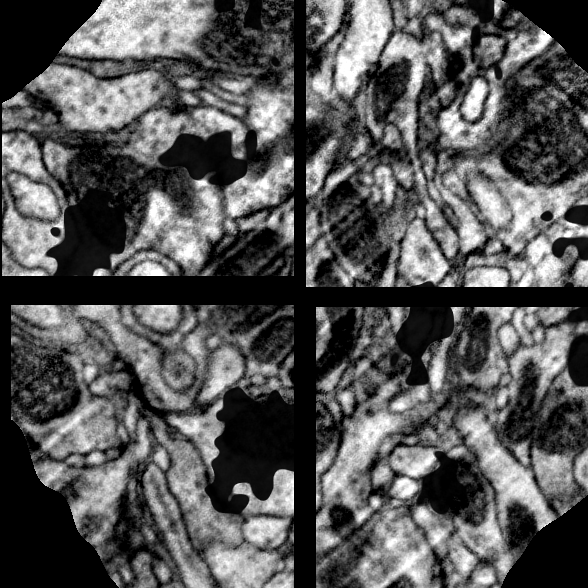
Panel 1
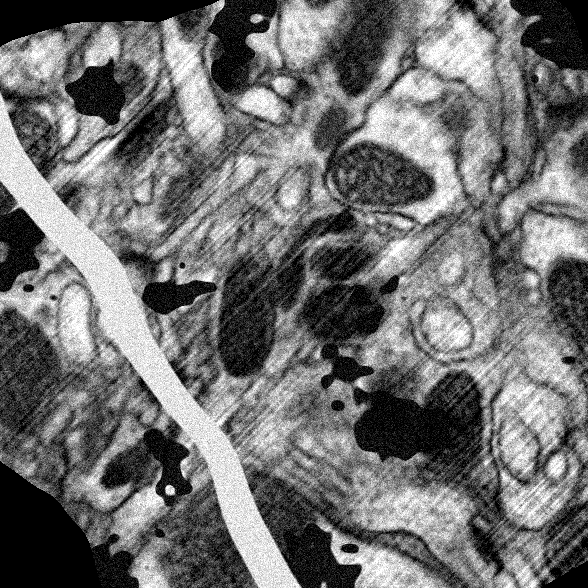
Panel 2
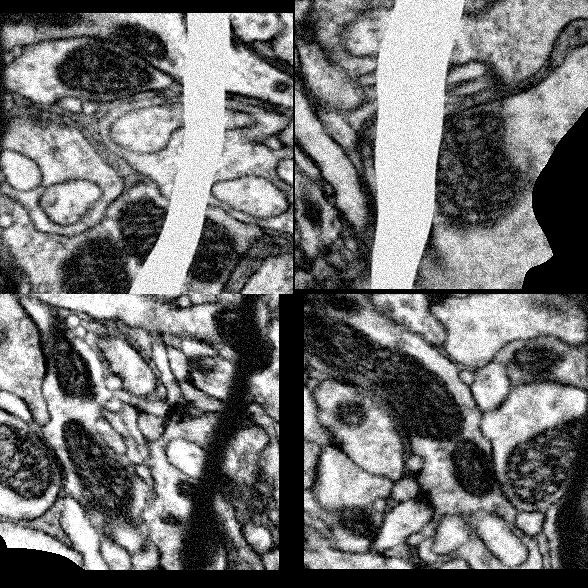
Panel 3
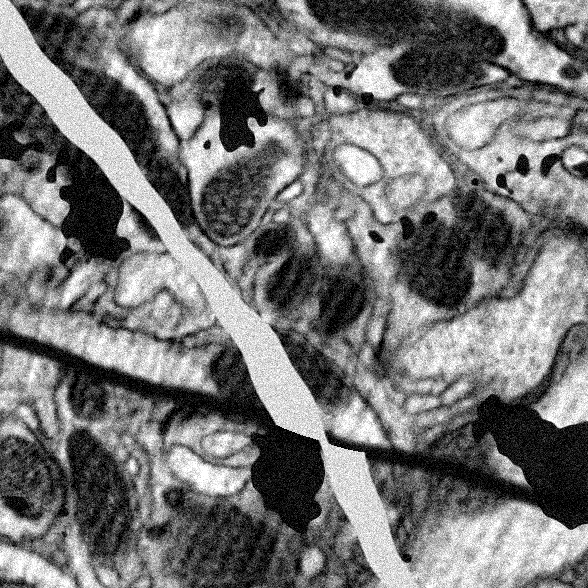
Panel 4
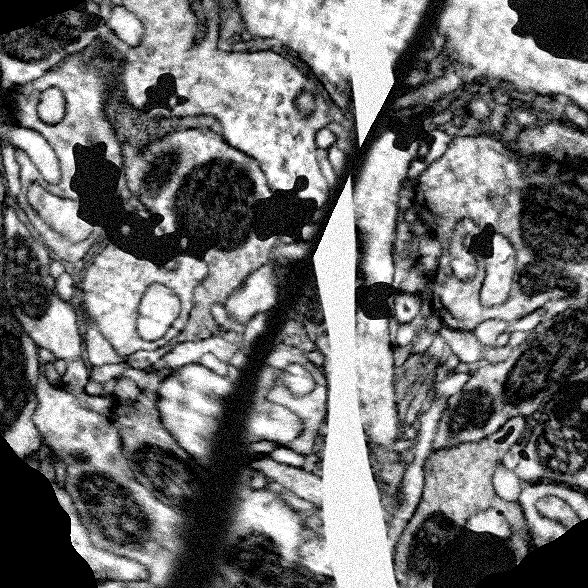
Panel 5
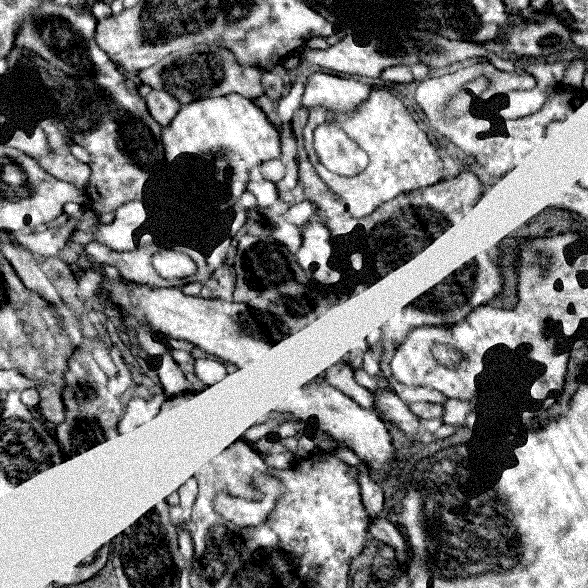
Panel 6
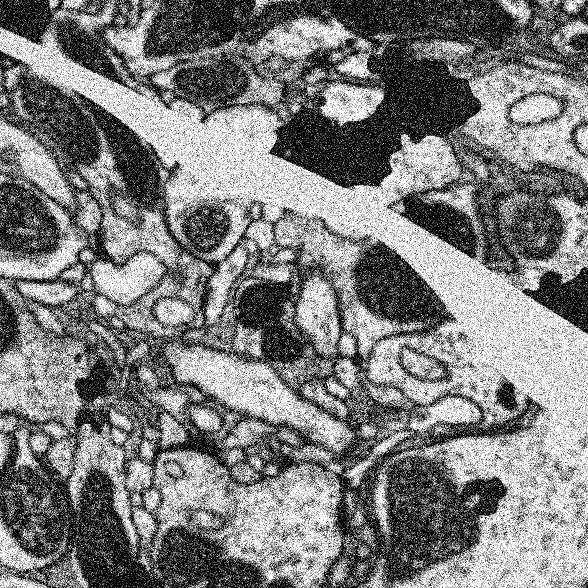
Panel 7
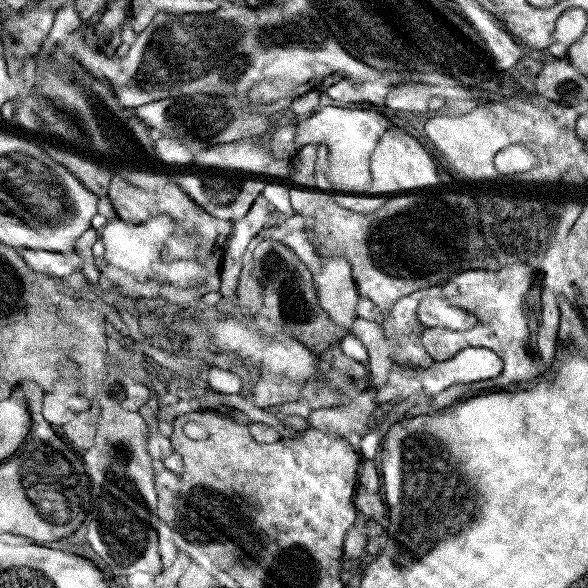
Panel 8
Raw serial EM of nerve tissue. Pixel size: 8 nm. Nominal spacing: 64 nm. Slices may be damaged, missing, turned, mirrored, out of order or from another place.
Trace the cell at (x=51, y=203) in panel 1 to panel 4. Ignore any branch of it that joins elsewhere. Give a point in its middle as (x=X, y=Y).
(x=544, y=188)

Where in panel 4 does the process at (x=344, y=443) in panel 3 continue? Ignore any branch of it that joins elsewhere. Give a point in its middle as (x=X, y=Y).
(x=48, y=191)

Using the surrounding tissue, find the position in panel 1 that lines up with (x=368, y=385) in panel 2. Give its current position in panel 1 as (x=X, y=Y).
(x=205, y=203)

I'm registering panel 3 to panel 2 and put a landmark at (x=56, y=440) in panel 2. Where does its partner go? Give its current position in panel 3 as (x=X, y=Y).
(x=240, y=525)

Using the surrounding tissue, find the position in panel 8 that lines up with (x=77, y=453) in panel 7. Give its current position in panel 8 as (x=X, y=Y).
(x=92, y=422)

